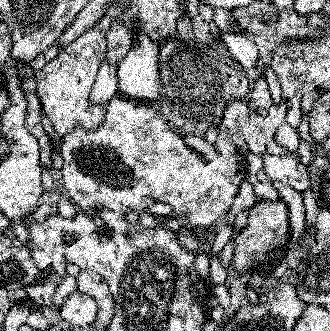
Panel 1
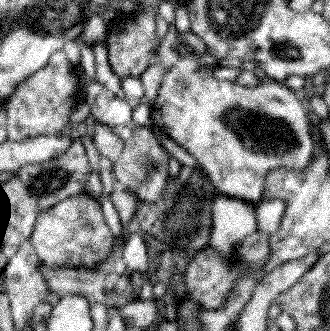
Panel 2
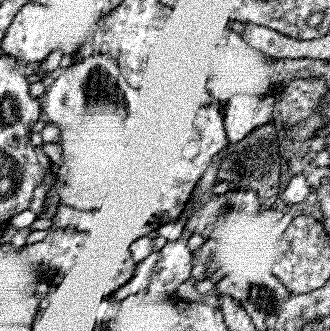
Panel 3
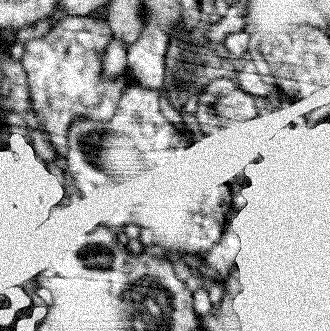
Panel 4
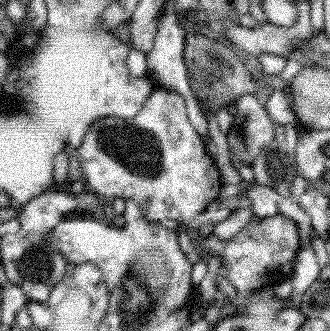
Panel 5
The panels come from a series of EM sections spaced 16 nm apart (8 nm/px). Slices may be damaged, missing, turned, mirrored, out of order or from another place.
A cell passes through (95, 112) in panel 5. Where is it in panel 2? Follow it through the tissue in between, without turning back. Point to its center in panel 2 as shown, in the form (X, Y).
(315, 214)

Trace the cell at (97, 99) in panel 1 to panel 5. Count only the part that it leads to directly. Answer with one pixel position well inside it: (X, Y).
(136, 61)

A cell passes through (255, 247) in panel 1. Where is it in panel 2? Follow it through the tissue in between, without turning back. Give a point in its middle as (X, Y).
(129, 40)

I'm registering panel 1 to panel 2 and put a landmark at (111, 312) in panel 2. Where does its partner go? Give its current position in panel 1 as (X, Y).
(269, 0)

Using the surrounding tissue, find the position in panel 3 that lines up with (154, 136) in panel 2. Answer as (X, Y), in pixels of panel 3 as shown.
(193, 213)

